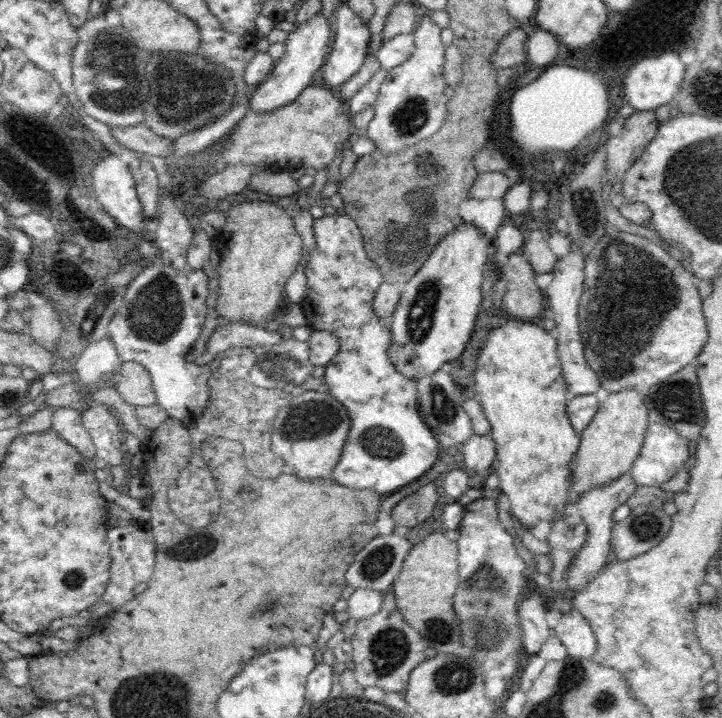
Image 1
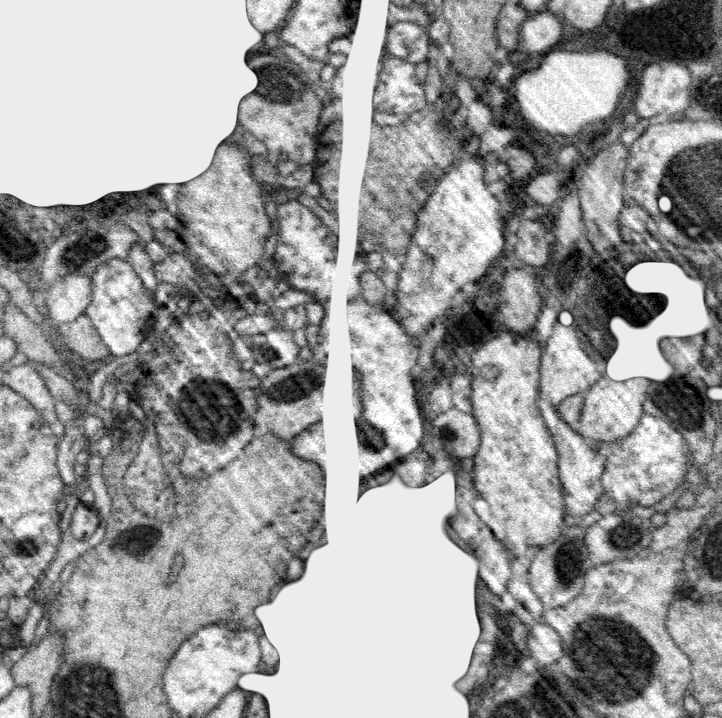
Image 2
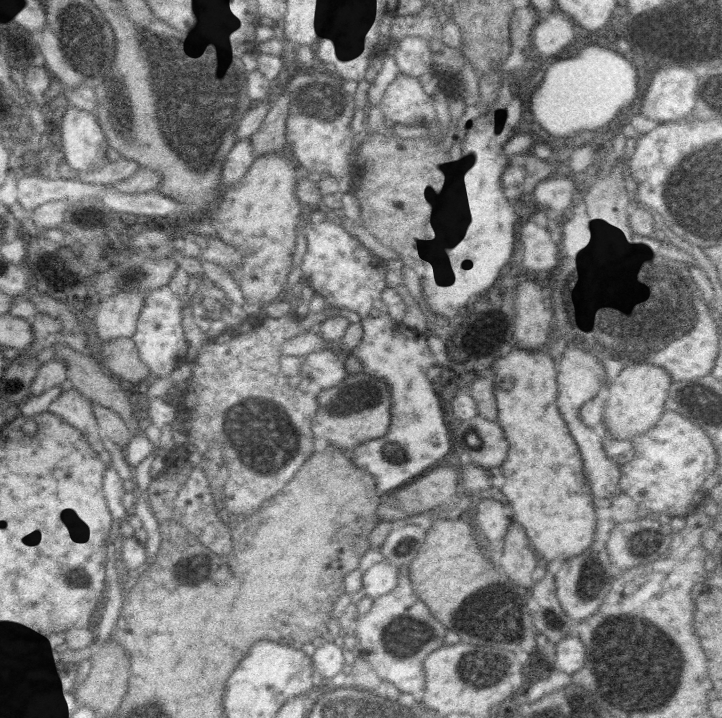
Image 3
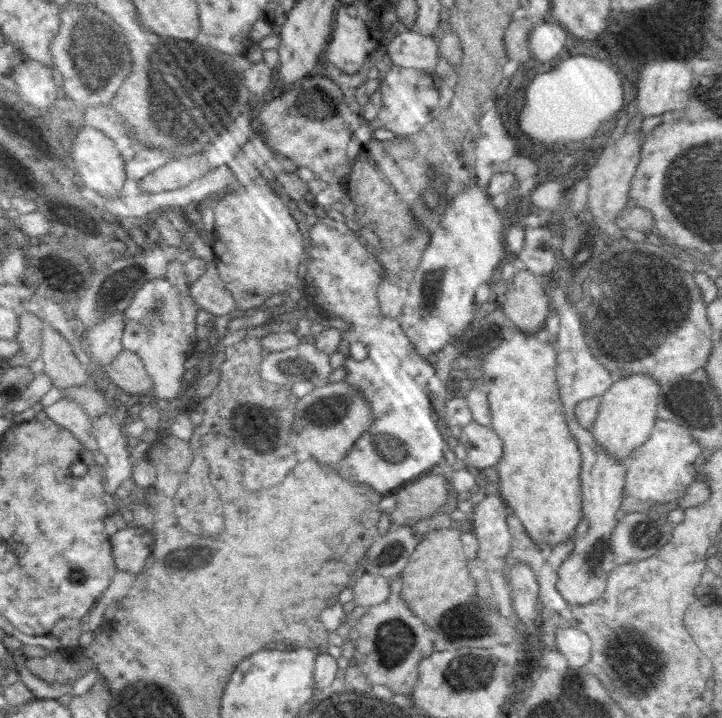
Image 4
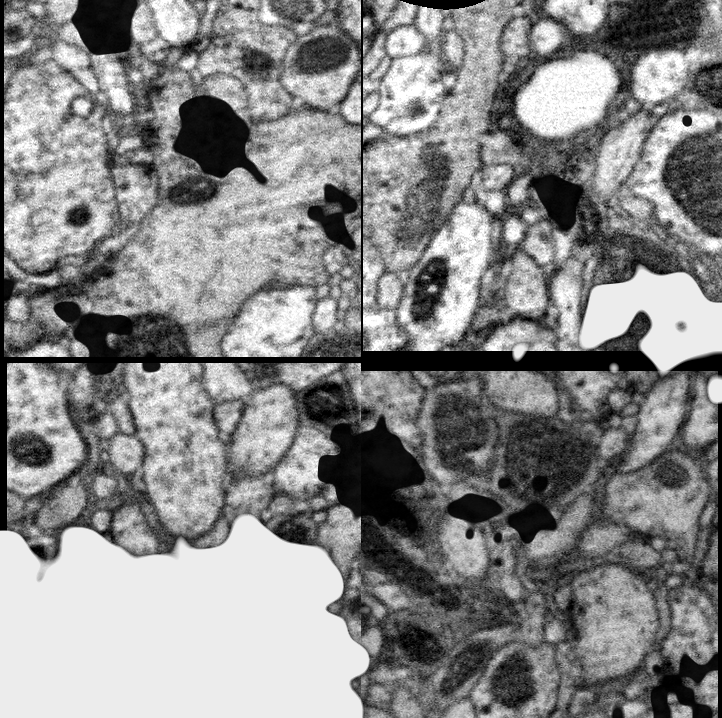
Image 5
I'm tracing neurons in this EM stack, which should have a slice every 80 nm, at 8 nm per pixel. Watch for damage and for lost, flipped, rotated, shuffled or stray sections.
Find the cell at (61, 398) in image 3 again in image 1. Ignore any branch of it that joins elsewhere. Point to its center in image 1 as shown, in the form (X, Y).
(67, 422)

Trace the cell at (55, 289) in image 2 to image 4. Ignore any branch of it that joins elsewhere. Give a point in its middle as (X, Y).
(105, 341)

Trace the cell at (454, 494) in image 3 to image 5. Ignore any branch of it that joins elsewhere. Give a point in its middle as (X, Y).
(63, 510)

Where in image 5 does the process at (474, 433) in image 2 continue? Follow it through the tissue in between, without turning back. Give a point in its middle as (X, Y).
(127, 453)

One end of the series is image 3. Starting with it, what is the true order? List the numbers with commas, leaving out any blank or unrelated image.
3, 2, 4, 5, 1

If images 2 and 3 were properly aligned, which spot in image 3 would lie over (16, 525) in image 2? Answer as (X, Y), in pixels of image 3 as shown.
(66, 555)

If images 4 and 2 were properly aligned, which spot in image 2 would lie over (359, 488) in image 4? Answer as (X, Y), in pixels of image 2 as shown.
(305, 471)

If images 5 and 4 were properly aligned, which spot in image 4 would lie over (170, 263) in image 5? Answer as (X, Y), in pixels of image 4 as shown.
(167, 625)

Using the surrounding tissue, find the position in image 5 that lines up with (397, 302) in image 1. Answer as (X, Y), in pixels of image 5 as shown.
(398, 293)

